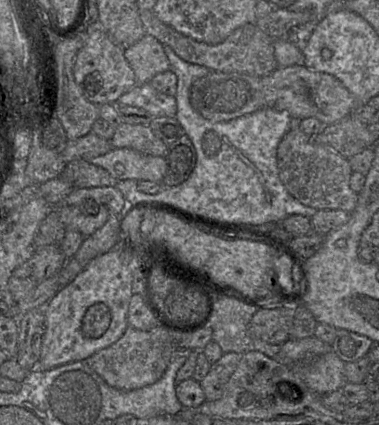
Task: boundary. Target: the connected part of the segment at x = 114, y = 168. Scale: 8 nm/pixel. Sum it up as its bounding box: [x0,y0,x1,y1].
[86,148,166,182]

